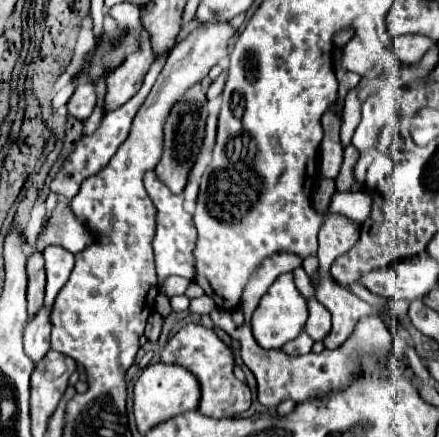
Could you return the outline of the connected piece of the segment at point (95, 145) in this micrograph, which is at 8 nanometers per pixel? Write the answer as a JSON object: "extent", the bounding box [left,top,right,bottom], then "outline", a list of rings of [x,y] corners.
{"extent":[51,53,168,200],"outline":[[[168,53],[163,54],[163,56],[160,56],[153,62],[151,68],[147,72],[147,76],[145,76],[145,82],[143,82],[141,90],[139,90],[127,104],[123,104],[121,108],[109,112],[109,114],[101,120],[99,128],[97,128],[93,134],[83,136],[83,138],[75,144],[75,150],[65,158],[63,166],[59,168],[57,176],[55,176],[53,182],[51,182],[51,192],[53,192],[53,194],[57,194],[59,198],[65,198],[65,200],[71,200],[71,198],[79,192],[79,186],[81,186],[81,182],[83,182],[85,178],[97,174],[101,168],[105,168],[105,166],[109,164],[109,160],[113,158],[113,154],[115,154],[115,152],[119,150],[119,146],[127,140],[127,134],[129,134],[129,130],[131,130],[133,116],[135,116],[135,112],[139,110],[139,106],[143,104],[143,100],[147,98],[147,94],[149,94],[151,86],[155,84],[155,80],[157,80],[157,77],[163,69],[168,55]]]}

